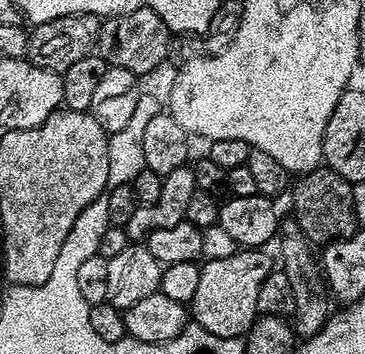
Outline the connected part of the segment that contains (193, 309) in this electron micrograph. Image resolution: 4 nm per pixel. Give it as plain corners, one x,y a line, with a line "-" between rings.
246,248
230,254
230,258
204,260
190,305
191,319
210,334
222,338
240,338
247,334
258,315
258,290
274,271
274,264
266,253
259,248

